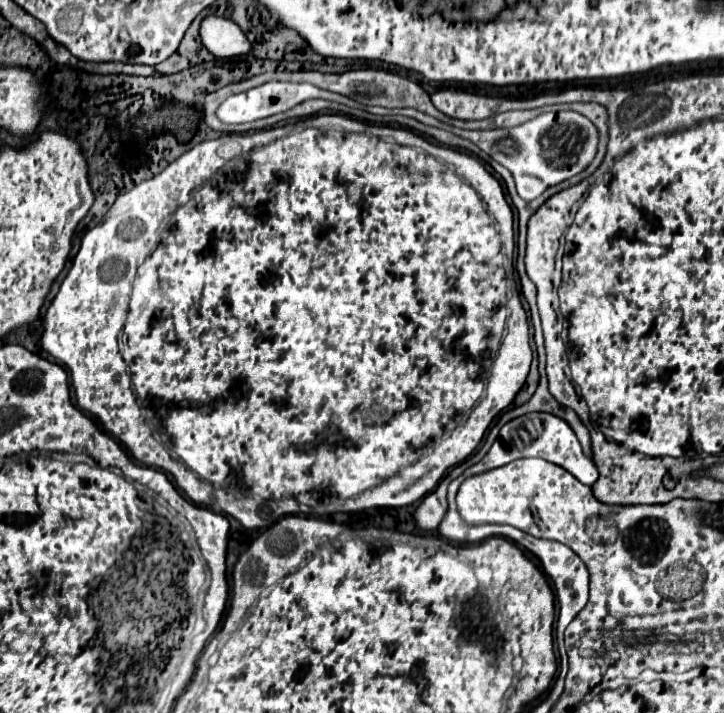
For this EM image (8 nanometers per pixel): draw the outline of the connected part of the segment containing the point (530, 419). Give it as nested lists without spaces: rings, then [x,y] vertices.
[[[530,413],[530,415],[522,415],[522,417],[506,423],[502,427],[496,443],[492,445],[492,449],[486,453],[486,457],[468,469],[468,477],[502,467],[502,465],[506,465],[514,459],[522,459],[522,457],[540,457],[548,463],[554,463],[554,465],[566,469],[570,475],[574,475],[584,485],[592,485],[598,477],[596,467],[584,455],[580,443],[576,441],[576,435],[572,433],[572,429],[568,429],[568,423],[550,413]]]

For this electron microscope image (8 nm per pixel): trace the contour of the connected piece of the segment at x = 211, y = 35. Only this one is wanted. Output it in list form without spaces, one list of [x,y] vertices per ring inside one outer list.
[[[210,15],[202,21],[200,37],[202,37],[202,43],[208,47],[208,51],[214,57],[246,55],[252,49],[250,41],[246,39],[246,35],[242,33],[242,29],[236,23],[214,17],[214,15]]]

